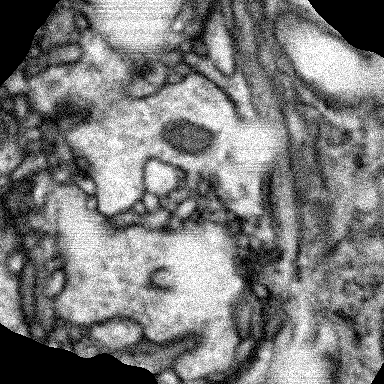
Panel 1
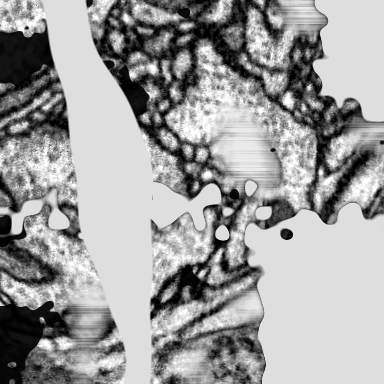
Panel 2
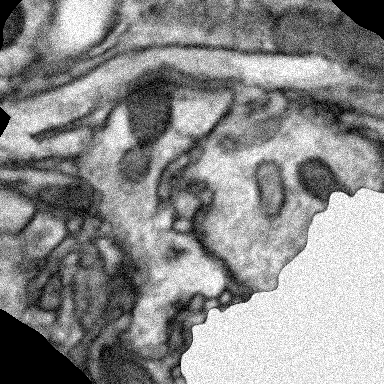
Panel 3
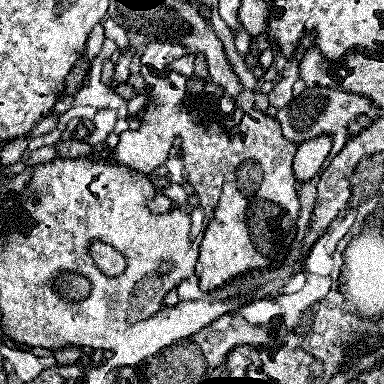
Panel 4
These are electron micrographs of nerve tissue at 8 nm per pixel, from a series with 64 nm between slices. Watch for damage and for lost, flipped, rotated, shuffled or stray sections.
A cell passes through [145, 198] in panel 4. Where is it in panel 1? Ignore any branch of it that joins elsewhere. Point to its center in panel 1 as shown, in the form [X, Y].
[108, 269]

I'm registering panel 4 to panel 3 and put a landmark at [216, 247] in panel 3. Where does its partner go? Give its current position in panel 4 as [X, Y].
[118, 173]

